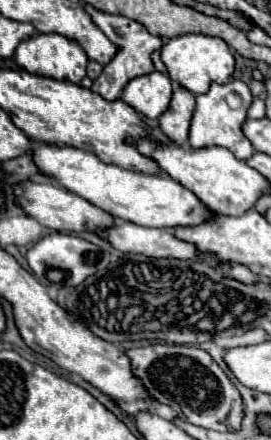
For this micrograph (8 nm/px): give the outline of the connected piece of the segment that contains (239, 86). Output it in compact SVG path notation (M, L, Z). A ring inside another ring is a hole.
M230 80L226 84L210 84L210 90L196 96L196 110L190 124L188 142L192 148L222 146L228 148L238 160L248 160L254 154L250 140L242 134L242 122L248 118L248 104L252 102L250 88L242 80ZM236 96L238 104L230 104L230 98Z

